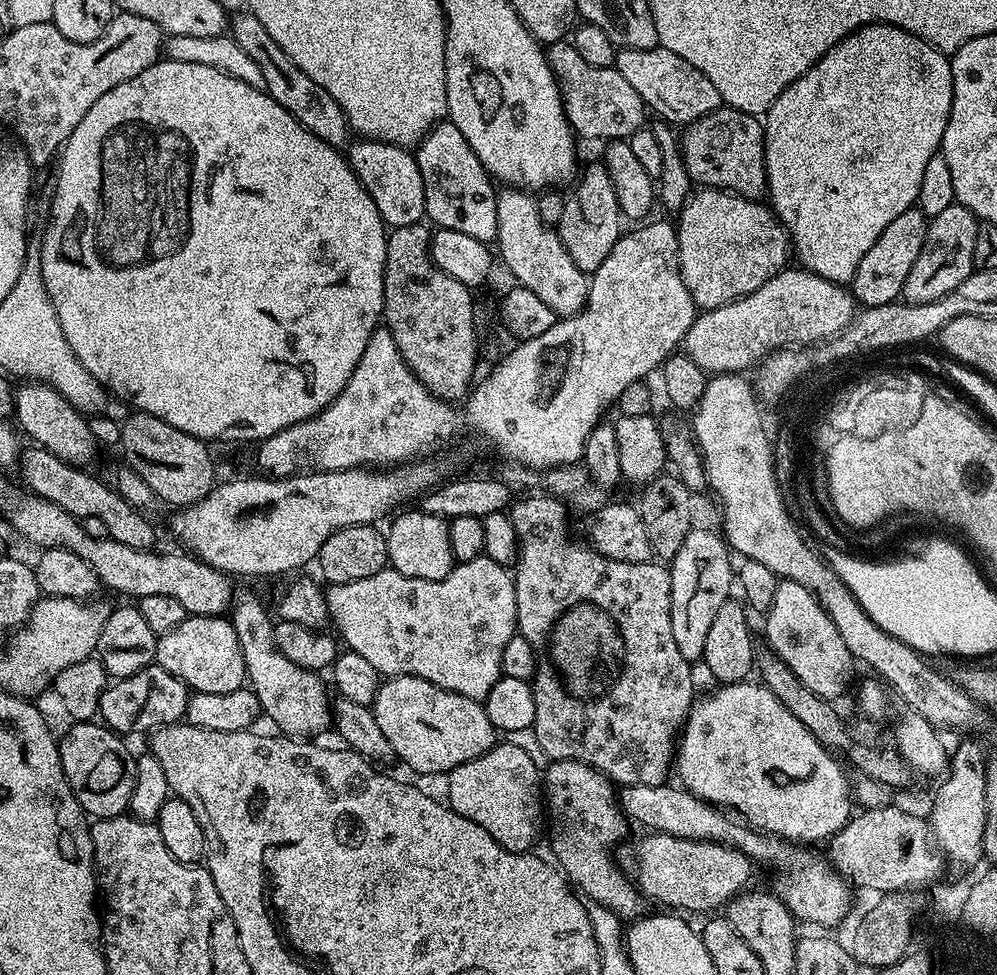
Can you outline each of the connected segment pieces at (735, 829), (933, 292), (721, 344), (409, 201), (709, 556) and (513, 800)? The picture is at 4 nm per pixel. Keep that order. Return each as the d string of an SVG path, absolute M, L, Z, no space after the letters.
M629 784L621 787L618 792L620 811L633 825L641 824L644 830L687 840L714 840L730 844L740 852L745 852L757 865L765 864L766 867L773 868L777 880L775 891L797 921L821 924L824 927L821 929L828 930L831 924L838 923L847 914L849 881L845 880L823 855L812 856L811 847L797 846L795 843L773 838L747 823L737 822L725 809L699 800L683 787L673 784Z
M958 203L946 206L946 210L942 210L942 214L929 219L928 237L922 246L922 254L918 254L918 258L915 260L914 266L904 283L902 296L907 303L925 304L926 302L941 300L946 294L950 294L950 290L954 290L954 286L962 286L964 279L974 271L972 267L974 262L974 240L978 238L980 225L981 221L977 220L976 215L970 210L966 210L966 206Z
M788 266L770 282L762 282L758 290L726 306L701 311L684 335L682 352L694 358L706 373L740 374L743 368L759 365L765 356L781 348L816 346L839 336L853 323L857 312L858 305L845 285L830 282L807 268Z
M241 10L237 16L235 13L231 17L230 35L257 64L258 70L262 70L263 89L274 98L274 102L278 102L278 106L294 114L294 118L298 118L298 122L306 126L310 134L322 138L322 142L341 150L346 149L349 166L354 170L358 182L362 182L366 194L374 198L374 206L378 206L378 214L389 229L418 224L425 219L426 190L422 186L422 170L418 170L418 162L409 149L367 138L352 138L348 144L350 129L342 106L338 106L338 102L334 102L334 98L330 98L330 94L326 94L326 90L322 90L314 78L294 66L290 54L286 54L286 50L282 50L282 46L270 38L266 26L262 26L252 12Z
M694 526L686 534L678 554L670 561L672 573L672 605L670 606L670 627L674 629L674 642L682 658L690 662L701 659L706 650L706 634L718 615L722 602L733 595L734 564L728 561L730 549L727 540L719 531Z
M508 742L497 743L478 758L452 769L446 780L448 780L447 803L458 815L482 826L506 850L526 854L533 849L531 847L539 834L541 837L544 828L543 785L542 772L536 768L536 764L526 751Z

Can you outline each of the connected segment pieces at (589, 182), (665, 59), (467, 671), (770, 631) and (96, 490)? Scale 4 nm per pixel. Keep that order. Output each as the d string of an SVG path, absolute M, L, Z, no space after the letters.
M588 168L584 172L584 177L582 176L583 172L575 181L576 189L570 194L567 193L562 218L560 223L555 225L555 230L560 236L562 246L566 246L566 254L570 254L574 261L574 266L591 274L598 270L598 266L602 266L602 262L606 262L610 250L614 250L614 246L620 241L622 213L618 206L614 182L610 182L607 168Z
M662 47L650 50L634 50L633 48L622 48L617 51L614 67L626 83L632 87L638 98L649 109L657 112L661 121L673 126L687 126L693 124L698 118L718 110L722 106L720 95L714 82L702 74L702 70L694 70L674 50L666 50Z
M479 556L465 564L457 563L450 574L441 580L423 580L422 578L410 578L402 574L397 568L391 566L384 568L378 574L370 574L370 578L362 578L359 582L346 582L345 584L333 584L327 589L328 615L331 623L336 624L335 631L339 639L346 643L347 651L362 654L374 666L374 670L380 672L381 677L391 678L393 676L417 676L434 686L444 688L454 694L462 694L471 700L483 702L490 694L494 682L501 678L502 650L506 642L510 642L512 636L517 635L516 627L516 581L513 573L505 565L494 562L488 556Z
M792 580L777 583L774 602L765 620L768 620L764 624L764 632L768 635L768 647L775 650L778 658L782 658L782 662L786 662L786 666L790 666L790 670L794 670L794 674L802 678L804 685L814 690L814 694L818 694L824 700L835 701L836 696L842 695L851 686L854 661L850 650L846 650L846 642L842 642L842 634L838 634L838 626L830 622L826 610L816 601L816 595L806 590L806 586L798 586Z
M28 446L23 449L23 464L24 480L29 484L25 485L35 495L54 502L54 506L62 506L62 510L66 510L74 517L102 518L102 522L106 522L109 537L122 542L122 546L147 549L153 547L152 539L155 538L156 532L152 529L151 522L144 517L145 513L141 509L122 499L116 493L115 487L108 485L107 488L98 477L91 476L88 470L62 462L62 458L50 454L45 448L39 446Z

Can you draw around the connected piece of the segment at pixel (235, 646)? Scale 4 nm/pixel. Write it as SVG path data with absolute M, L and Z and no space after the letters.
M187 616L174 630L157 639L154 660L192 692L230 694L230 690L245 687L248 679L238 634L234 634L231 619L224 616Z

